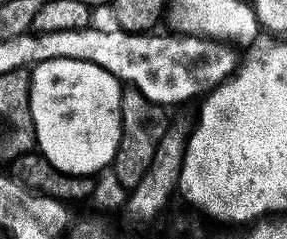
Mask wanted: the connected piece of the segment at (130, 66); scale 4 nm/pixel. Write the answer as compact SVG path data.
M84 28L82 30L66 30L62 33L61 38L67 46L72 46L76 55L90 59L91 62L101 64L114 77L119 79L120 83L127 84L132 74L141 82L139 83L144 93L150 94L152 100L162 104L164 107L172 108L178 102L185 101L195 88L199 85L207 92L212 89L210 79L203 78L205 69L219 68L218 73L223 78L230 78L232 74L239 69L241 54L234 50L232 43L227 40L212 40L209 37L200 36L180 36L178 33L170 32L162 38L156 32L120 32L118 29L111 30L106 34L103 30L91 30L92 28Z

